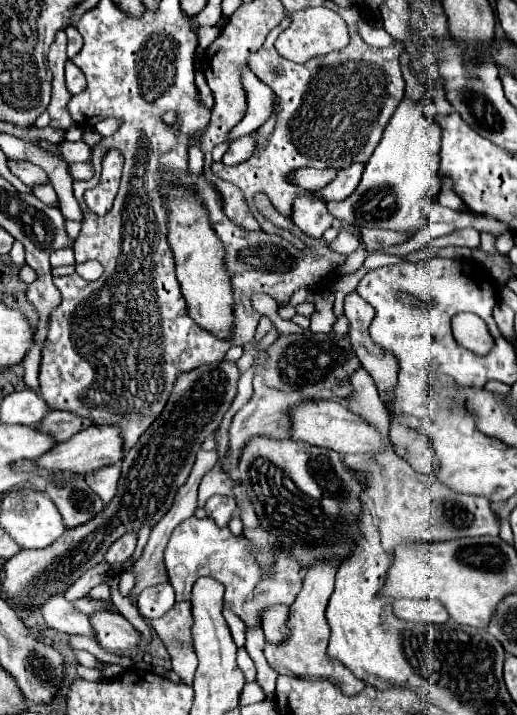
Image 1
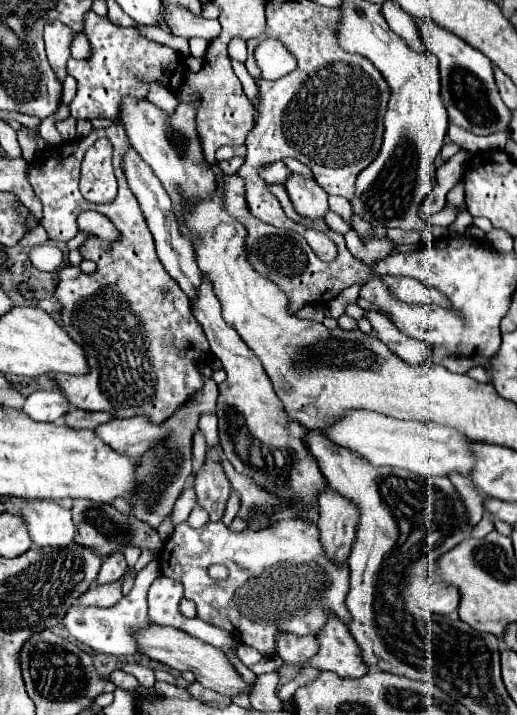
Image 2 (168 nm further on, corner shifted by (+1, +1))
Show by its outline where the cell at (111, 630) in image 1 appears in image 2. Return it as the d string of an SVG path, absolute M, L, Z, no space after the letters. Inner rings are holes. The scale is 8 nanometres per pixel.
M149 624L141 630L137 630L133 636L135 636L137 648L141 654L145 654L147 658L157 660L161 664L167 664L169 668L175 668L179 672L191 670L205 688L213 688L215 692L225 694L225 696L249 692L249 688L251 688L239 678L239 674L233 670L233 666L229 664L229 660L225 658L225 654L221 650L217 650L215 646L209 646L207 642L199 642L199 638L193 638L191 634L185 634L183 630L177 630L173 626Z

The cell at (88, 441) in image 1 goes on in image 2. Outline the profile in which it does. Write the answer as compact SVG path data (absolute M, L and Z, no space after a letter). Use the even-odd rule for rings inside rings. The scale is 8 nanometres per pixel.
M145 416L125 420L113 418L111 422L97 426L93 432L119 454L129 454L129 458L141 456L147 448L165 436L165 432L159 426L153 426Z

